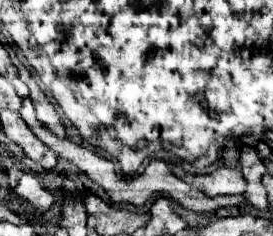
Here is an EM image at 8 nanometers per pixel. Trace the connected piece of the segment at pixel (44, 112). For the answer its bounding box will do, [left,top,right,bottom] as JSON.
[17,63,65,137]

